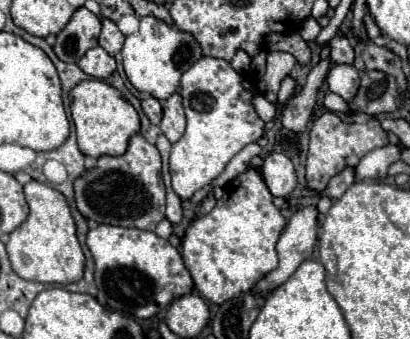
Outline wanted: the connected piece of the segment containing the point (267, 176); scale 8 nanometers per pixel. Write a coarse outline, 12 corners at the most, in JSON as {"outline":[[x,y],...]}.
{"outline":[[286,154],[264,158],[264,180],[274,197],[296,188],[296,170]]}

